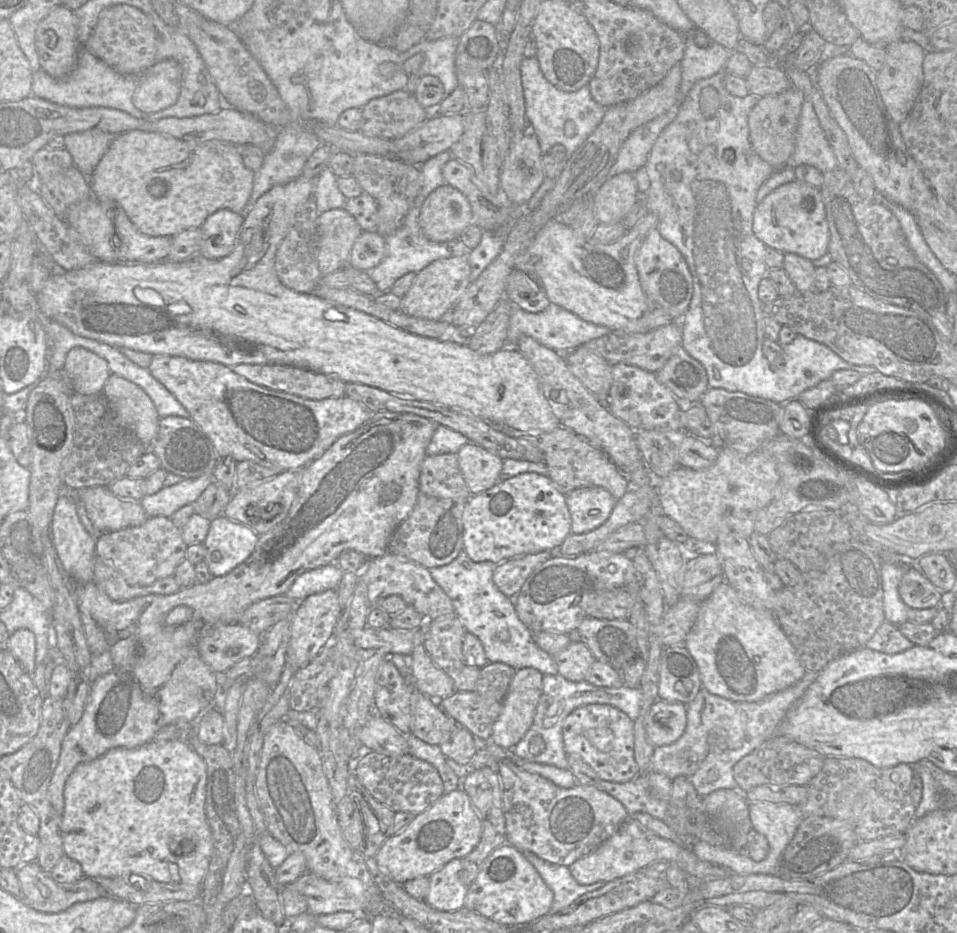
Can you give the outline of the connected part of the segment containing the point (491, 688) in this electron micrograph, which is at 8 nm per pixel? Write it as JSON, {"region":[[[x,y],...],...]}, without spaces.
{"region":[[[488,663],[480,668],[475,692],[487,701],[503,702],[517,670],[504,663]]]}

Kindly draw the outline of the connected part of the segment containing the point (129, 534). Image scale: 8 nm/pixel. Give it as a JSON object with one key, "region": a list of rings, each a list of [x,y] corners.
{"region":[[[150,516],[140,526],[99,534],[95,542],[98,558],[111,564],[134,586],[147,586],[158,579],[174,576],[176,567],[186,559],[187,545],[170,517]]]}

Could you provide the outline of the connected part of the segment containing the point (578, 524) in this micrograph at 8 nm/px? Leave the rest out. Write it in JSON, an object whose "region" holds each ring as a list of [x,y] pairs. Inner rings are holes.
{"region":[[[587,487],[575,489],[565,495],[571,516],[571,533],[584,534],[601,526],[610,516],[617,500],[605,489]]]}

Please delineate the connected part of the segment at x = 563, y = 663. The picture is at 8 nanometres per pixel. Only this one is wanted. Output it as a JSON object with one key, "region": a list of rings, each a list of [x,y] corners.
{"region":[[[580,641],[570,642],[553,657],[558,665],[559,674],[573,682],[585,680],[589,669],[596,660],[589,648]]]}

